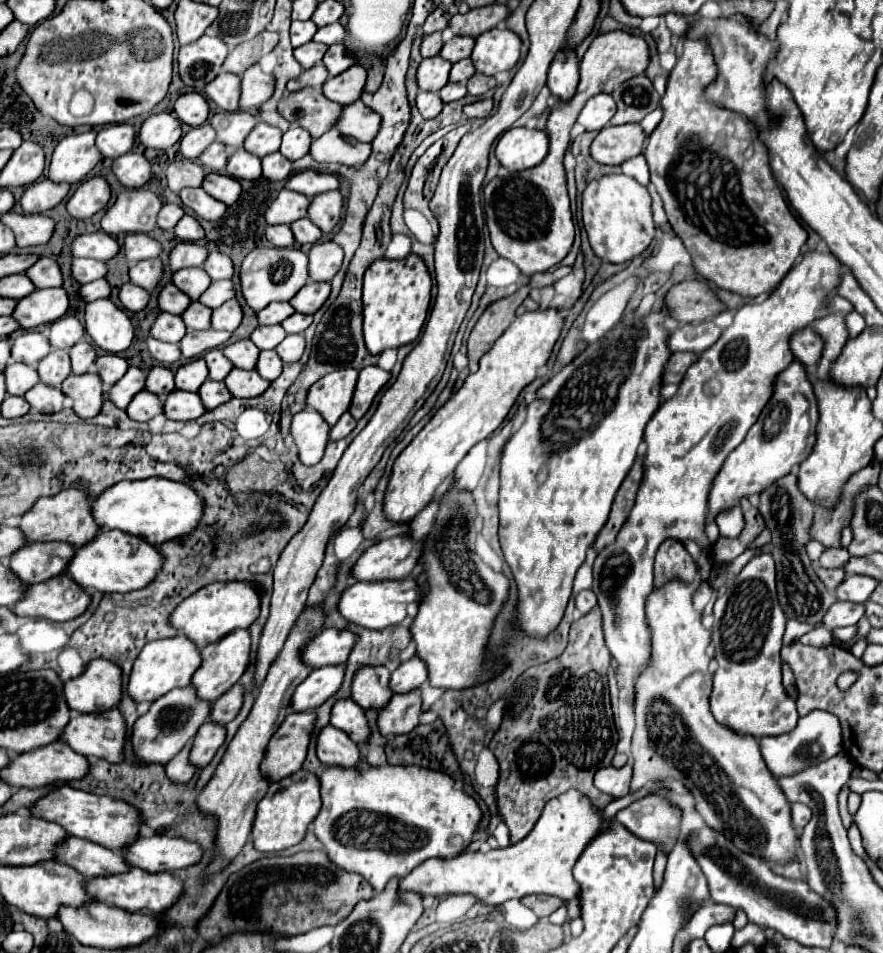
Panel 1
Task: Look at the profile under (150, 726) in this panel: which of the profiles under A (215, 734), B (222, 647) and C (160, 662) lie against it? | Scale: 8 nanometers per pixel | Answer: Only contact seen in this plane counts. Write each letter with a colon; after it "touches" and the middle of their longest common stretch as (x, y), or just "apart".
A: touches (199, 728)
B: touches (197, 696)
C: touches (169, 691)

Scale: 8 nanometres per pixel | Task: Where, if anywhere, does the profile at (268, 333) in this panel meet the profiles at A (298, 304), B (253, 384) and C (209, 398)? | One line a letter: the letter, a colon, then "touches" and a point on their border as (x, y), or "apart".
A: apart
B: apart
C: apart

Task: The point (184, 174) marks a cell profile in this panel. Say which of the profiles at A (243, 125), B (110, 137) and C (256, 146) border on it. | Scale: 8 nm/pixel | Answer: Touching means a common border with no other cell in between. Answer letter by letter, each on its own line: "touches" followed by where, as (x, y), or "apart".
A: apart
B: apart
C: apart

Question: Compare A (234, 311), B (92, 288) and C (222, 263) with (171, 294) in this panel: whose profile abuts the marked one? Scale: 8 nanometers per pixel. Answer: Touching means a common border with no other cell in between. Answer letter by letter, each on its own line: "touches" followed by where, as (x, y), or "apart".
A: apart
B: apart
C: apart

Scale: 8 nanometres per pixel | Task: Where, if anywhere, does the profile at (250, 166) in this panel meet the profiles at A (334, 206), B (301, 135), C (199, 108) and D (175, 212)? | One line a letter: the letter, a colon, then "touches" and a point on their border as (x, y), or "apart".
A: apart
B: apart
C: apart
D: apart

